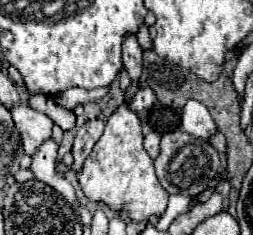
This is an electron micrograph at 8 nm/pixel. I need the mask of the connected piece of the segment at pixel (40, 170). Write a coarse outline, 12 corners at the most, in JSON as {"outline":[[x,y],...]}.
{"outline":[[44,141],[32,157],[34,177],[62,193],[76,209],[74,187],[58,177],[58,143]]}

